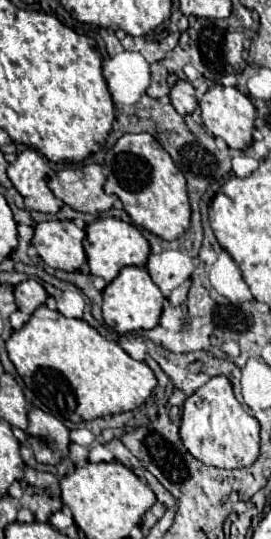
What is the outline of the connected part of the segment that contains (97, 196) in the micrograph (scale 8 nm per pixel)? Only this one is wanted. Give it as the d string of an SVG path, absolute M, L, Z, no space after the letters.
M89 163L75 169L62 169L50 178L48 187L57 199L75 211L103 213L113 207L115 195L103 191L106 175L103 167Z

